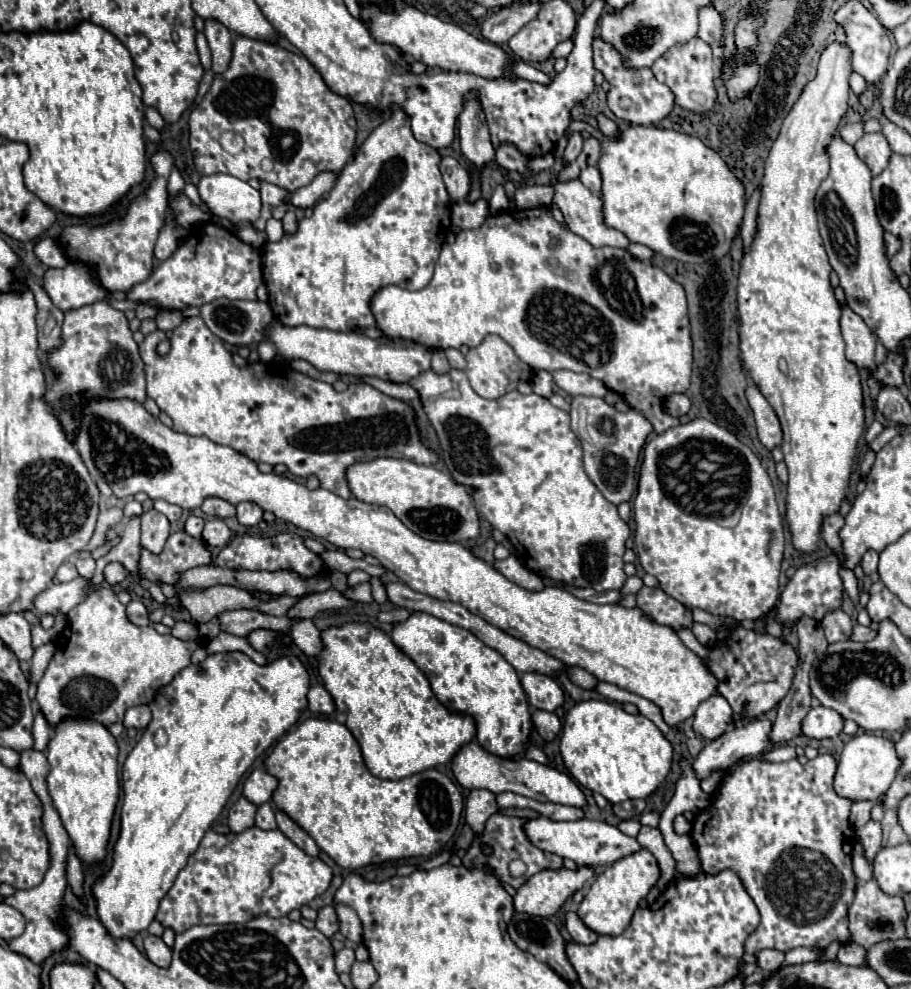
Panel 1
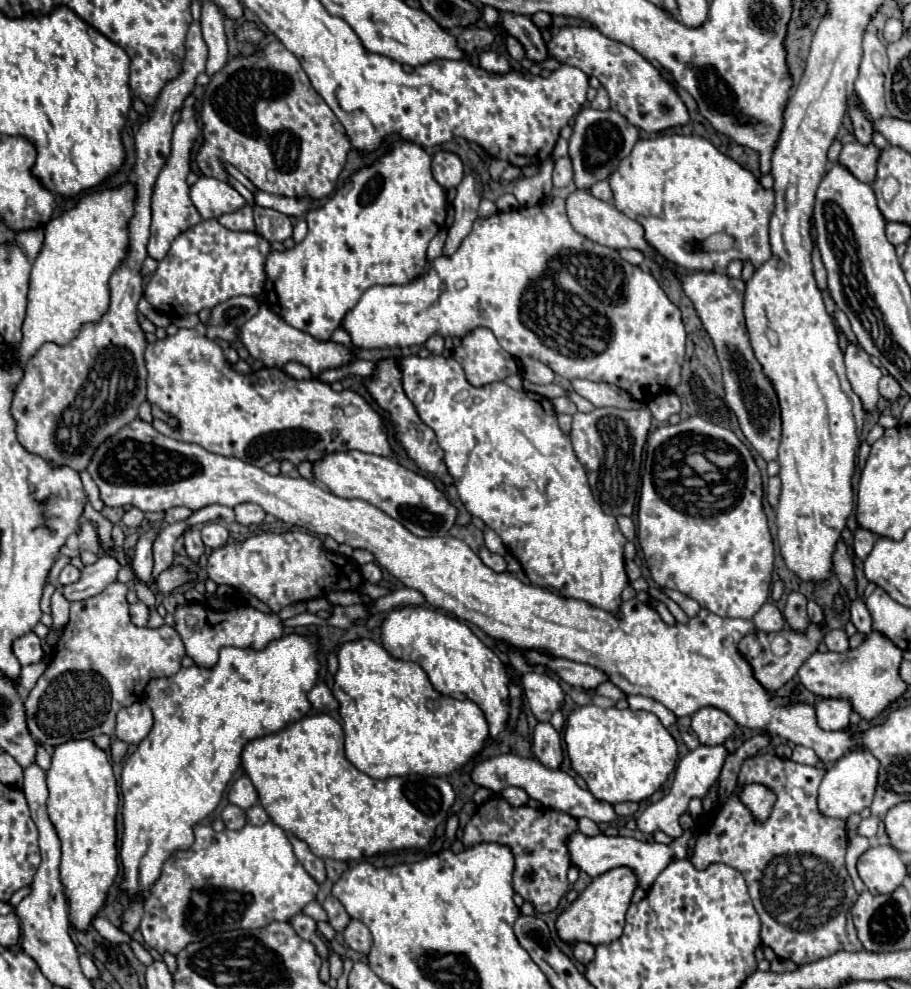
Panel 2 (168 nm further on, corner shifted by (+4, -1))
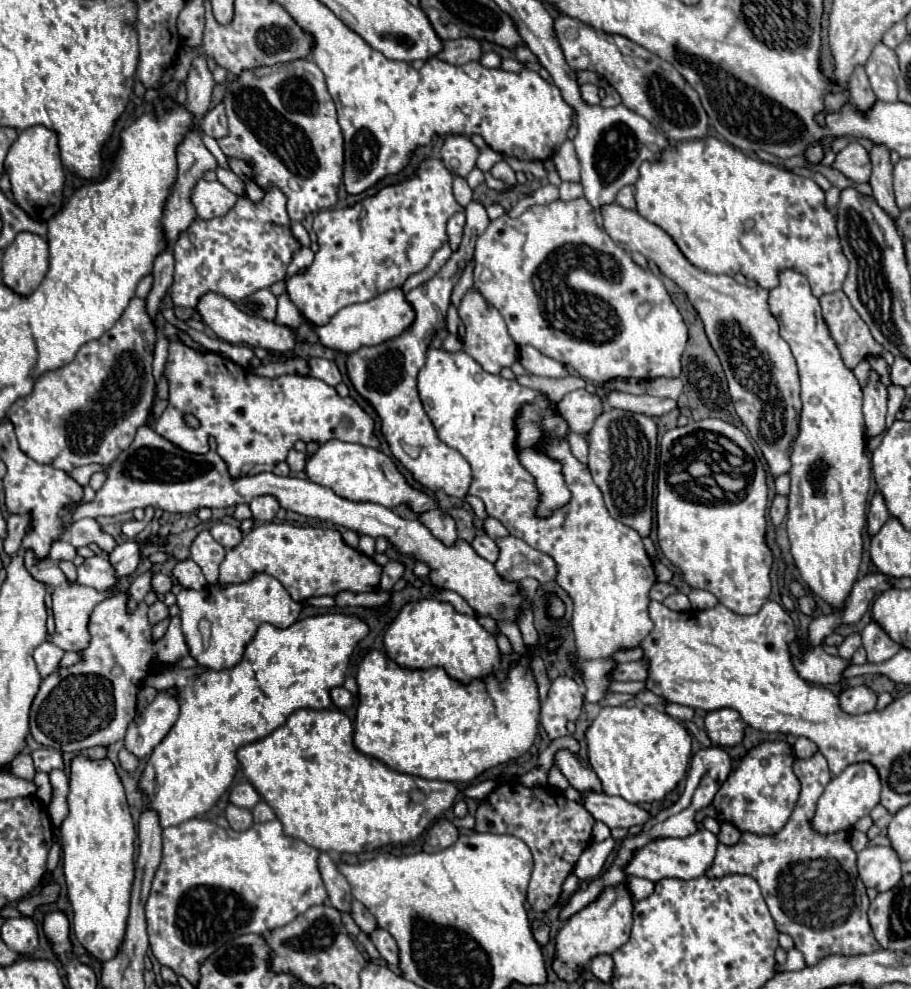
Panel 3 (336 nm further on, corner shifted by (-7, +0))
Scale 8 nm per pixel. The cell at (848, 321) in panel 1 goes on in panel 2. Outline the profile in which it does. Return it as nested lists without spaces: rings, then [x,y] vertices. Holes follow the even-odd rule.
[[[848,344],[844,360],[846,360],[848,380],[854,392],[860,396],[862,406],[866,410],[872,410],[880,398],[878,394],[878,380],[882,378],[880,368],[876,368],[870,362],[870,356],[860,346],[852,346],[852,344]]]

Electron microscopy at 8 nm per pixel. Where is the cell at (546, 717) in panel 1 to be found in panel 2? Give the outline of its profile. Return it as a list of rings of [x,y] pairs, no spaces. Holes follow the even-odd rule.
[[[538,724],[534,730],[534,744],[532,744],[532,752],[538,758],[538,762],[550,770],[558,770],[562,760],[564,760],[564,752],[562,752],[562,740],[560,734],[552,728],[552,724]]]

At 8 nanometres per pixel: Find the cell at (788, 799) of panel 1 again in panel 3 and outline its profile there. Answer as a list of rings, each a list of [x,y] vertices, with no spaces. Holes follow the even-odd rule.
[[[821,753],[813,755],[811,759],[797,759],[793,763],[793,773],[801,781],[801,793],[787,825],[779,833],[769,835],[769,837],[743,831],[739,843],[735,845],[719,843],[715,861],[707,869],[707,877],[723,877],[731,873],[741,873],[741,875],[751,875],[753,879],[757,879],[763,891],[765,903],[771,911],[771,917],[777,925],[777,931],[793,937],[795,949],[803,953],[805,963],[809,967],[827,955],[855,955],[855,953],[879,951],[881,945],[875,941],[869,927],[867,912],[870,899],[863,881],[857,877],[857,867],[855,867],[857,853],[849,845],[849,831],[837,831],[837,833],[825,835],[825,833],[815,831],[811,825],[817,801],[821,797],[821,789],[825,789],[827,783],[831,781],[831,771],[827,767],[827,761]]]

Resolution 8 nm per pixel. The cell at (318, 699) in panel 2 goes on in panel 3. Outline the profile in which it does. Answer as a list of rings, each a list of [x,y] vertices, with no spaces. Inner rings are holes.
[[[343,687],[331,689],[331,699],[333,699],[333,705],[339,707],[339,709],[347,709],[347,707],[353,705],[353,695]]]

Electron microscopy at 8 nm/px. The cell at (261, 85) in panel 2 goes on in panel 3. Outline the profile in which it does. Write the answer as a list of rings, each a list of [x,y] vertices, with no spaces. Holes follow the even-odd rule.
[[[295,59],[291,61],[287,67],[279,67],[279,69],[271,69],[269,73],[261,75],[265,71],[243,71],[237,79],[229,79],[227,81],[227,91],[225,91],[225,97],[223,97],[223,105],[225,105],[225,113],[227,113],[227,121],[229,121],[229,135],[227,137],[221,137],[217,143],[219,147],[223,149],[223,153],[227,157],[237,157],[237,159],[243,159],[243,161],[251,161],[253,163],[253,179],[257,185],[261,187],[269,187],[269,185],[275,185],[283,191],[283,195],[287,197],[287,213],[291,217],[291,221],[301,221],[303,217],[307,215],[313,215],[321,209],[327,209],[327,207],[333,207],[337,203],[337,191],[339,191],[339,185],[343,181],[343,161],[345,161],[345,153],[343,153],[343,133],[341,133],[341,127],[337,123],[337,113],[335,113],[335,103],[327,91],[327,85],[325,85],[325,77],[321,73],[321,69],[309,59]],[[289,181],[295,181],[297,185],[289,185]]]

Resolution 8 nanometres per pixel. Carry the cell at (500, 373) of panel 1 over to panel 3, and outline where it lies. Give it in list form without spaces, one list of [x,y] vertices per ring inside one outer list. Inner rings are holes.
[[[469,289],[467,295],[463,297],[459,305],[459,317],[467,327],[467,333],[463,339],[463,351],[471,355],[487,373],[499,375],[501,369],[511,367],[517,361],[517,345],[511,339],[501,313],[497,309],[491,309],[491,305],[487,305],[483,297],[479,297],[479,293],[475,293],[473,289]]]

